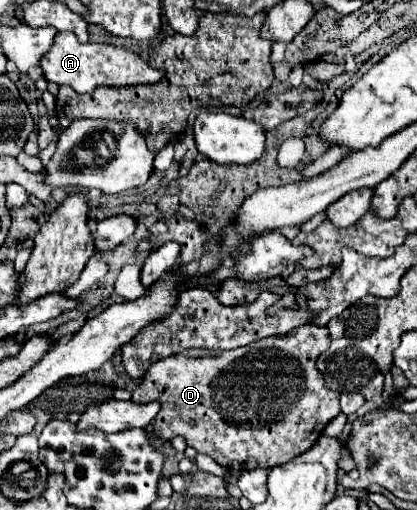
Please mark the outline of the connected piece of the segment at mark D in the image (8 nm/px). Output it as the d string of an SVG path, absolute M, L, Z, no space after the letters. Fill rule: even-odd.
M310 323L294 329L294 333L288 333L286 337L266 337L234 351L182 351L150 365L132 399L136 403L158 401L162 405L158 417L146 427L150 435L156 433L162 441L182 435L190 447L212 457L230 471L272 469L308 451L322 435L324 427L340 415L340 393L328 389L322 373L316 369L316 359L328 345L328 329Z

